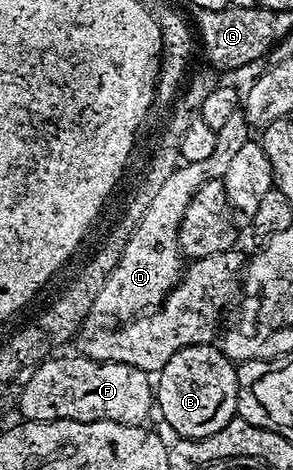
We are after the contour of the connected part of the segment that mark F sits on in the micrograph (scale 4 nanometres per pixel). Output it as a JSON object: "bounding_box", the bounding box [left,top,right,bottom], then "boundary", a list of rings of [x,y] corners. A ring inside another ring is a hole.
{"bounding_box":[20,358,154,424],"boundary":[[[55,358],[41,361],[27,373],[28,381],[20,392],[20,412],[24,420],[77,420],[78,422],[98,422],[109,420],[119,424],[145,423],[144,419],[154,412],[154,384],[149,373],[141,368],[124,364],[121,360],[105,359],[104,364],[96,360],[80,360],[77,364],[68,364],[60,368]]]}

